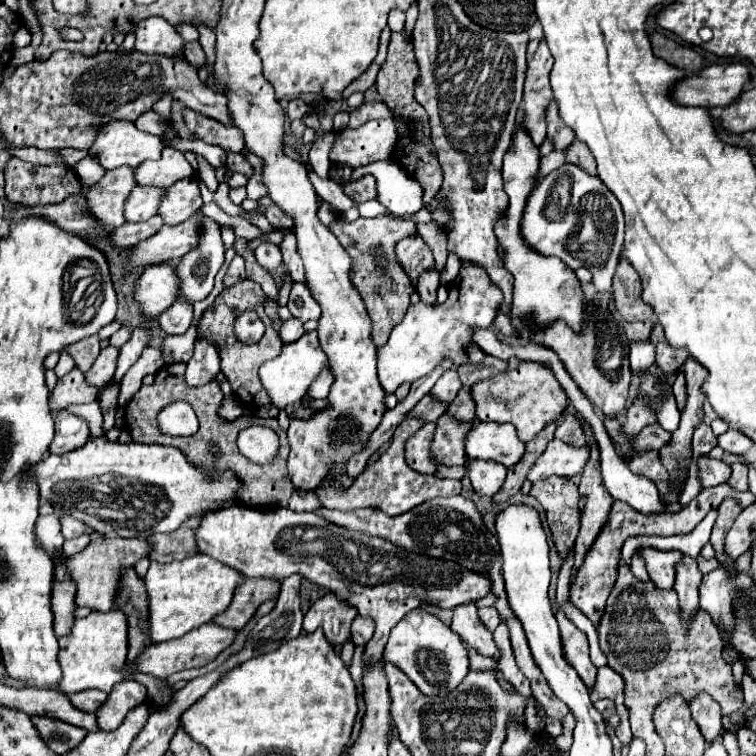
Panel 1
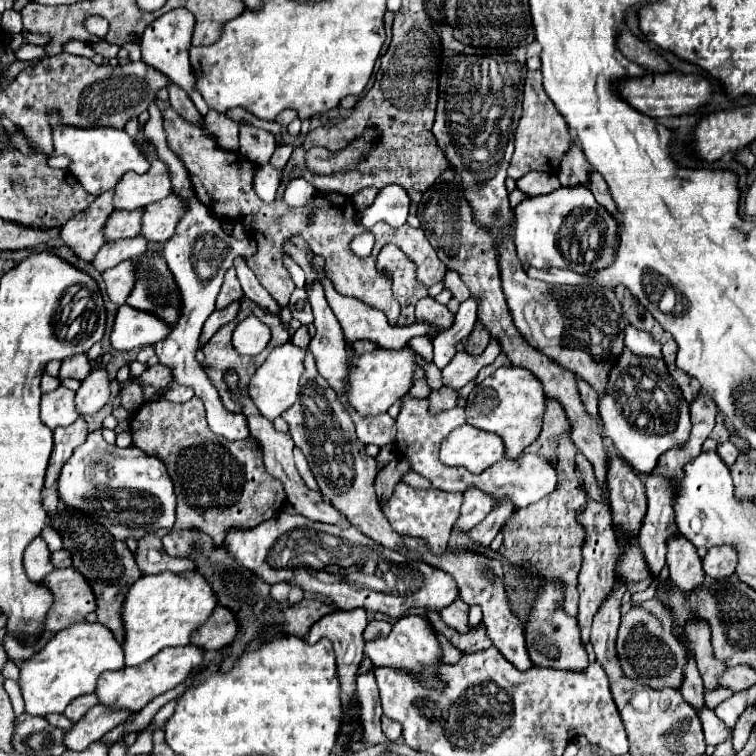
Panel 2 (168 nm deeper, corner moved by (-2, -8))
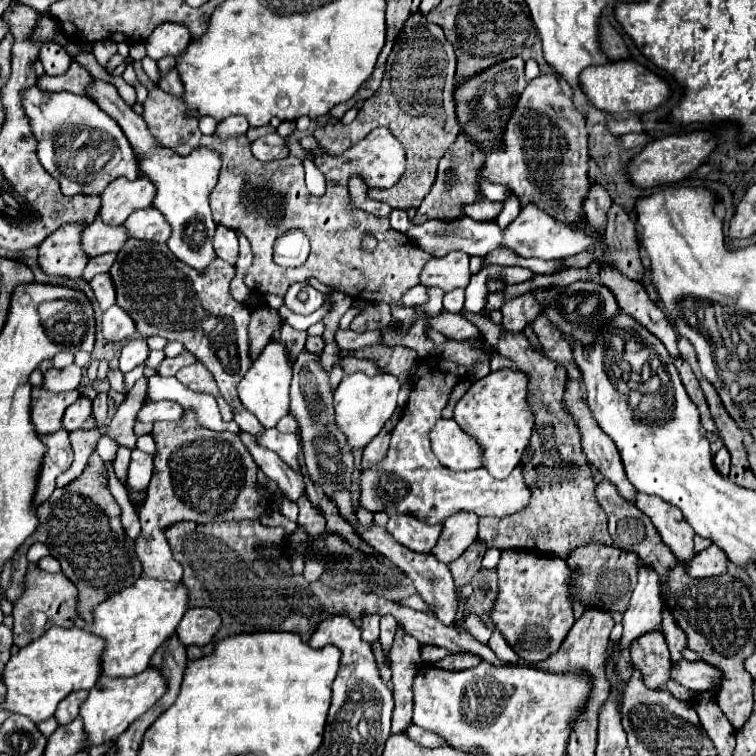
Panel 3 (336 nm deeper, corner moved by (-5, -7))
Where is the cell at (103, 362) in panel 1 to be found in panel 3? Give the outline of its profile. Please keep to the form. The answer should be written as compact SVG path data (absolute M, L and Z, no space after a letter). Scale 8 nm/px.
M79 396L79 400L65 410L63 428L73 432L73 430L81 428L91 414L93 414L93 400L87 398L87 396Z

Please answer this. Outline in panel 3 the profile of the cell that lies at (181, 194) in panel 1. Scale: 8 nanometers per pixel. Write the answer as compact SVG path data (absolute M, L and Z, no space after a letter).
M155 206L133 212L129 220L123 222L131 238L147 240L147 242L167 242L171 236L171 226Z

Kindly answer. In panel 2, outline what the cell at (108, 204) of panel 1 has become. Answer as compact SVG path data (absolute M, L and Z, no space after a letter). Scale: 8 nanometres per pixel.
M114 191L102 193L100 197L94 199L94 203L88 209L72 217L60 229L58 239L66 247L70 247L74 255L80 257L82 261L92 261L98 249L106 243L102 235L102 227L104 227L106 217L114 211L112 199L114 199Z

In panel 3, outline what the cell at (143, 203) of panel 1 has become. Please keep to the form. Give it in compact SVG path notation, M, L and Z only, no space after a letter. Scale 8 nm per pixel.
M95 218L91 226L85 228L83 234L83 248L89 252L89 256L99 256L105 252L117 252L123 248L123 244L129 240L127 230L123 224L105 224L103 220Z

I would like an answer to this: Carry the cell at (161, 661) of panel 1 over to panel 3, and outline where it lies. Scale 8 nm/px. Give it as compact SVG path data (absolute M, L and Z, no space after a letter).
M147 668L145 672L131 678L101 676L101 680L91 688L89 698L85 700L79 712L79 716L83 718L85 732L89 734L91 746L103 744L111 738L117 738L121 732L125 732L135 718L145 714L157 702L157 698L163 696L165 688L167 688L167 680L161 668Z

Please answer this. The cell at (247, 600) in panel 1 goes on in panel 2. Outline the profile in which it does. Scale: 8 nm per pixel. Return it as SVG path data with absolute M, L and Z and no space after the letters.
M218 605L218 609L214 609L214 613L210 615L210 621L206 621L206 625L202 625L198 633L194 633L190 643L206 651L224 649L226 645L230 645L236 633L238 633L238 625L234 615L226 607Z

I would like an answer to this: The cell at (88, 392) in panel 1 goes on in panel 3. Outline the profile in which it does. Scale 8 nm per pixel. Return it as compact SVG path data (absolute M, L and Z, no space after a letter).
M45 388L33 390L31 416L39 434L51 434L61 428L65 410L79 398L77 390L71 392L47 392Z

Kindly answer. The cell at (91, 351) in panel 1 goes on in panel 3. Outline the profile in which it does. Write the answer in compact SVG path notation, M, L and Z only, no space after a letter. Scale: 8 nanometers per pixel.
M71 364L63 370L55 370L55 368L47 370L43 388L51 392L65 392L65 390L75 390L79 382L81 382L81 368L77 364Z

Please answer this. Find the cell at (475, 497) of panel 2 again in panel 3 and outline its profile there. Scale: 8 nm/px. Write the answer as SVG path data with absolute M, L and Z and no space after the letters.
M455 512L443 522L443 532L437 540L437 548L433 548L433 556L443 564L451 564L457 560L467 546L477 538L477 522L479 516L473 512Z

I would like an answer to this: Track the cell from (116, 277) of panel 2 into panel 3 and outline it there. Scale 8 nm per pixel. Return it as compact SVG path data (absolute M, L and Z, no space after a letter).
M101 274L101 276L95 276L91 280L91 288L95 292L95 298L99 300L101 308L107 310L111 308L115 302L117 302L117 292L115 292L115 284L113 284L113 278L109 274Z

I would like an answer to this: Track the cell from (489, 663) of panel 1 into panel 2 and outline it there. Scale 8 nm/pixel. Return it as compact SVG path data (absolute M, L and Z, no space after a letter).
M436 632L436 637L438 637L440 649L442 649L442 661L444 661L444 663L456 663L456 661L462 657L462 653L460 653L458 649L454 649L454 647L450 645L450 641L448 641L442 633Z

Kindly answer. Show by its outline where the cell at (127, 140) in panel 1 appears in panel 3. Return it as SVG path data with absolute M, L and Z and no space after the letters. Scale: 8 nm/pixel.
M37 84L25 92L23 100L25 114L29 114L33 134L39 142L37 156L43 168L61 184L65 196L101 194L117 176L127 176L129 180L137 178L139 164L129 140L119 124L93 104L93 100L73 92L51 94L39 90Z

